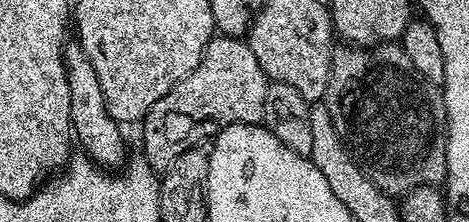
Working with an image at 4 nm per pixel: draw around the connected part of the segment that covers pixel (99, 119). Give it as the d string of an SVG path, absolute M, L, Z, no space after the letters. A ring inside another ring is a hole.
M72 43L65 48L64 64L68 66L68 86L70 87L70 119L72 132L84 144L83 152L108 171L116 171L125 164L124 137L120 134L121 126L106 111L102 87L98 75L79 44ZM120 165L120 167L119 167Z

